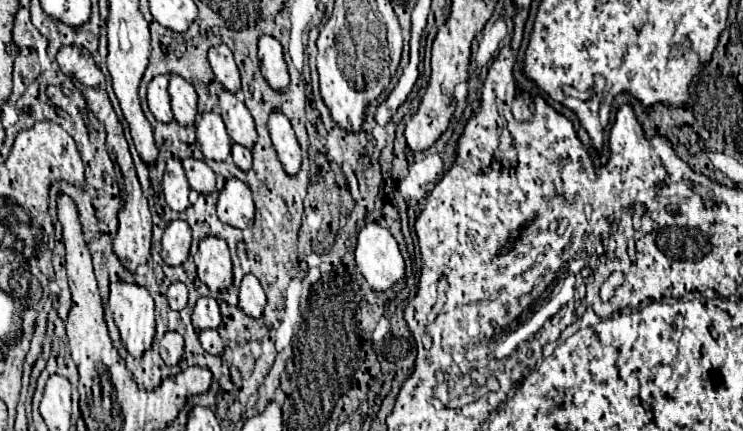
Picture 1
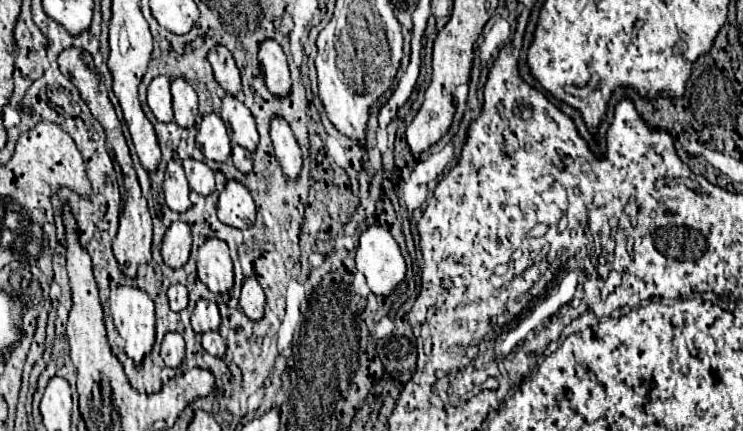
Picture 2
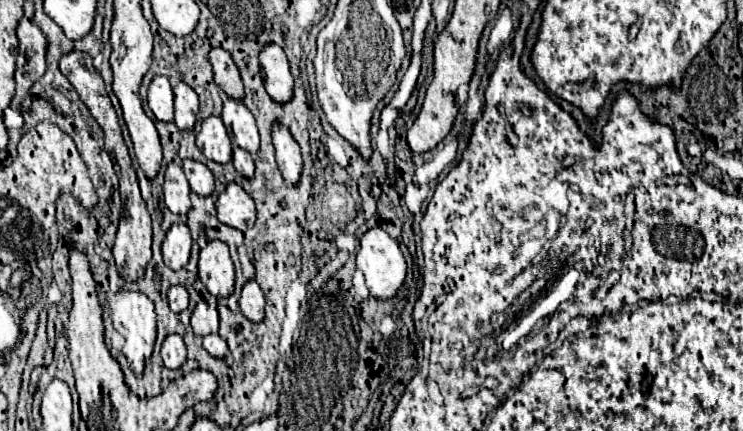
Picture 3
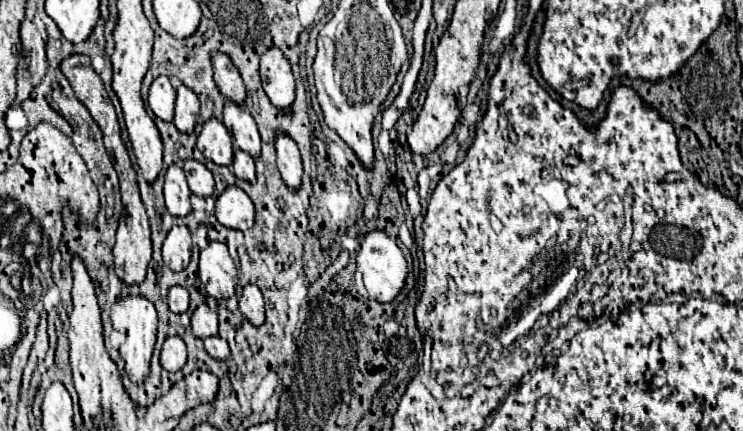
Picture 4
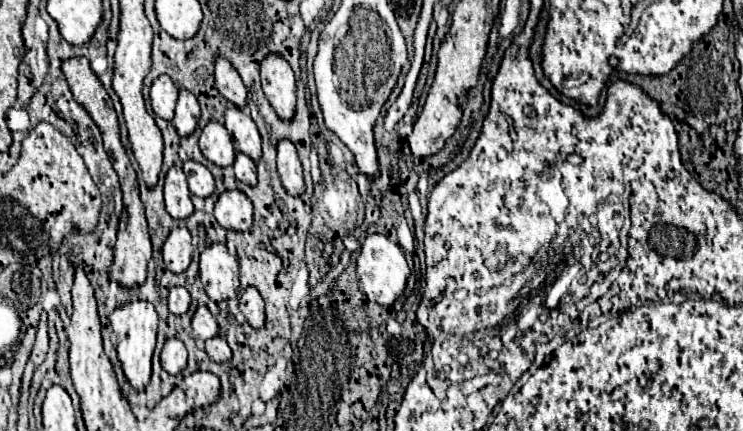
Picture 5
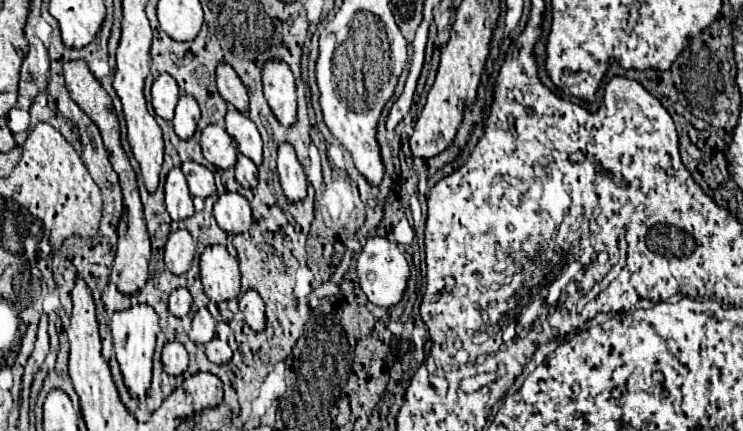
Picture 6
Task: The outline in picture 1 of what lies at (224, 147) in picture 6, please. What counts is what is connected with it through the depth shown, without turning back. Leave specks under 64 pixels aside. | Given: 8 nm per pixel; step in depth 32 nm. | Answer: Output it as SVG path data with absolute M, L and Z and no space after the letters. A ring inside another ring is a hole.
M202 112L196 122L196 144L204 158L226 160L230 156L230 138L218 112Z

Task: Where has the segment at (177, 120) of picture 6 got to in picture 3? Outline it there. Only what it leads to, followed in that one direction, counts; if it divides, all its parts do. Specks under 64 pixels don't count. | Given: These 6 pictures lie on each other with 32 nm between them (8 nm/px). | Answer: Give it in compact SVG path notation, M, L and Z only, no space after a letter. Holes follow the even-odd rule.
M178 82L174 88L174 122L180 130L192 130L198 116L198 94L184 82Z

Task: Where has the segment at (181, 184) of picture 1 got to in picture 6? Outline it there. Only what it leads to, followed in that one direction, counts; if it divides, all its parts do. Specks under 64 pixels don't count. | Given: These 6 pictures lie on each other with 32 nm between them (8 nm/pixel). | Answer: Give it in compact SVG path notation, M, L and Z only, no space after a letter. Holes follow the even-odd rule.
M172 168L168 172L164 192L166 192L166 208L168 208L168 214L172 216L172 220L180 222L194 214L192 196L190 196L186 178L180 168Z

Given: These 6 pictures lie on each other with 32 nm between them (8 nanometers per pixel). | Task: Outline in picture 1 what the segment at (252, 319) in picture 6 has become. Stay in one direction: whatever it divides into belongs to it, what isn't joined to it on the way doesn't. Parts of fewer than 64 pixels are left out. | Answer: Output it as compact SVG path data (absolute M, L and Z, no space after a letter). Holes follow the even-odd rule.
M246 274L240 282L240 294L238 294L238 306L252 318L260 318L262 310L266 306L266 294L262 284L254 274Z

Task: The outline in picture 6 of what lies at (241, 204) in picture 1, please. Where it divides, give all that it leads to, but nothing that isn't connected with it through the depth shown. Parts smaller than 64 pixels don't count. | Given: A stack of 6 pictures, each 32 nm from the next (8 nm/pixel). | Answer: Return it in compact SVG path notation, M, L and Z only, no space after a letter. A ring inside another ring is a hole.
M224 192L214 204L214 218L226 232L240 234L252 224L252 208L248 200L238 192Z

